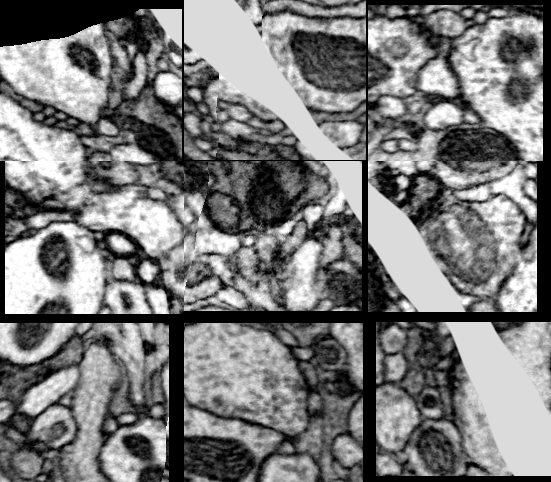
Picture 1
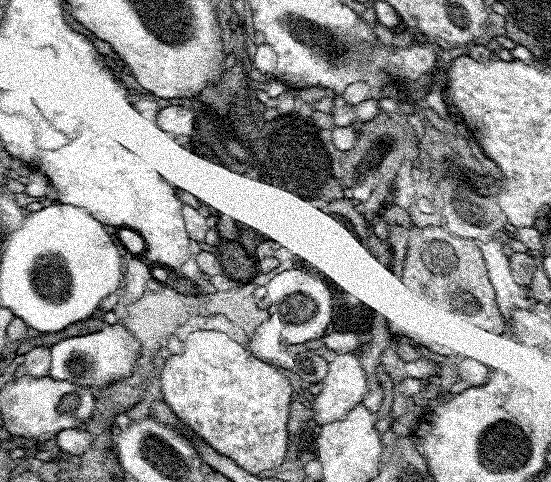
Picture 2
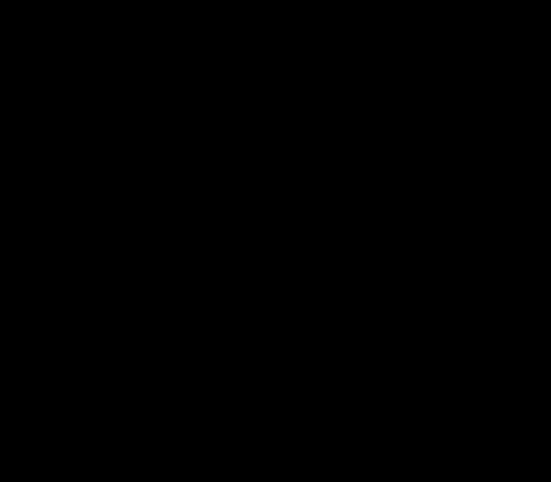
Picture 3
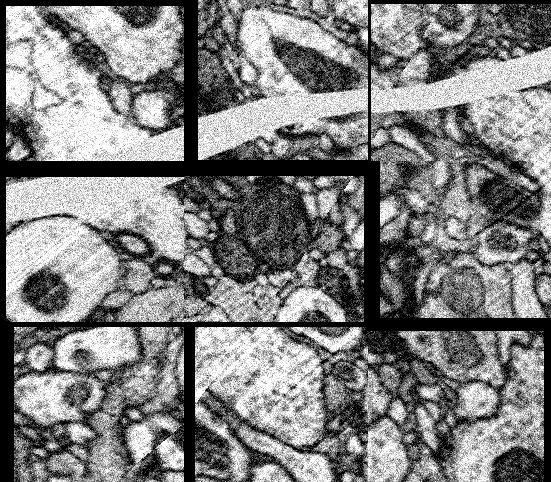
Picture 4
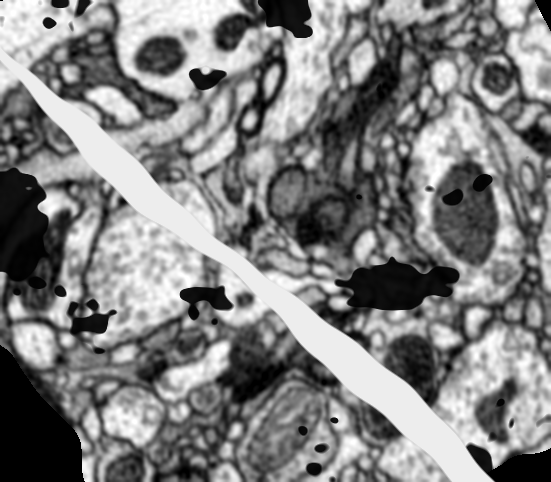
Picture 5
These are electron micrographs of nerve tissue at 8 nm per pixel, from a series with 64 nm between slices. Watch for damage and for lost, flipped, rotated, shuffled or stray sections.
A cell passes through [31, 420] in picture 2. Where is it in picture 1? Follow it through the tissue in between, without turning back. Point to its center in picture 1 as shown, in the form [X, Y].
[55, 427]

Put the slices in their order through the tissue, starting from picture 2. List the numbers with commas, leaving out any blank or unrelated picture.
2, 4, 5, 1

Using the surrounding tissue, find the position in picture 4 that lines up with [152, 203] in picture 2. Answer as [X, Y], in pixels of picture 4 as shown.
[157, 211]

